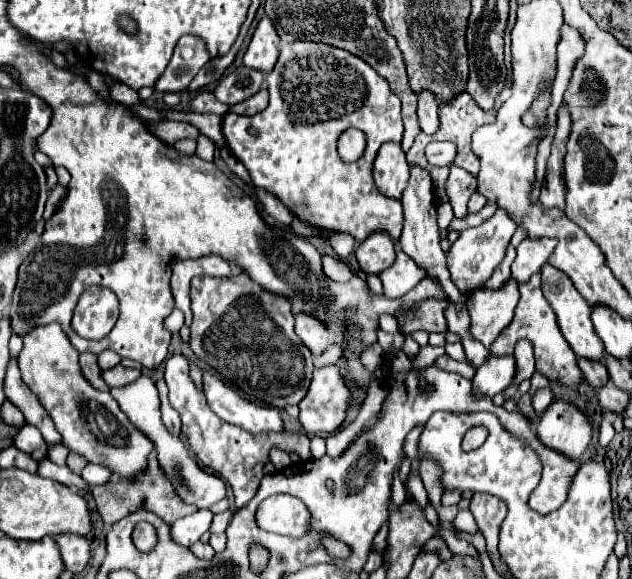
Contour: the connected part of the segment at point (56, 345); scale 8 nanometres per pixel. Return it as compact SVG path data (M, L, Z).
M58 323L34 327L24 335L24 339L26 341L20 355L44 355L44 369L26 371L24 381L40 397L40 403L62 435L64 447L86 457L88 463L106 465L112 473L120 473L120 477L134 477L140 473L140 469L146 465L146 455L152 451L152 441L128 425L124 413L120 413L120 407L110 393L96 391L88 383L78 363L80 353L68 341L62 327Z

